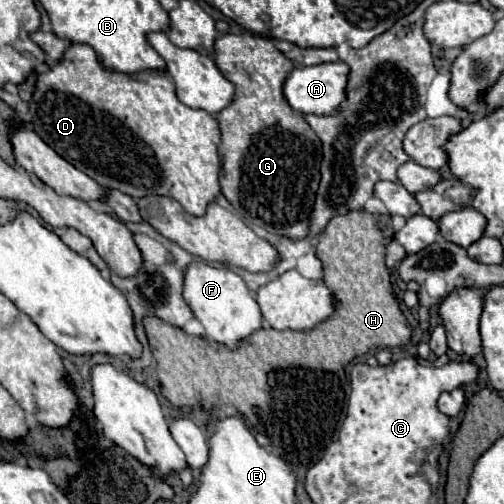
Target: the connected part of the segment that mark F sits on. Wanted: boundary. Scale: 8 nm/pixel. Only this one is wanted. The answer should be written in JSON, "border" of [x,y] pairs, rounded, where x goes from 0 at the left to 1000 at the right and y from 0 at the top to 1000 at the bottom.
{"border":[[[379,520],[367,536],[363,591],[383,615],[387,631],[407,647],[411,671],[466,694],[502,659],[522,651],[522,627],[502,591],[502,579],[486,567],[482,552],[450,532],[423,532],[407,520]]]}

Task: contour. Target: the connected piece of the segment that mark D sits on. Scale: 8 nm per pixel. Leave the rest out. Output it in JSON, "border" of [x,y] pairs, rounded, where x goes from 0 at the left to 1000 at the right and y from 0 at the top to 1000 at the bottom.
{"border":[[[141,87],[141,95],[129,103],[125,119],[97,139],[97,147],[77,147],[73,151],[73,179],[65,187],[65,198],[58,202],[62,218],[62,250],[65,258],[77,266],[77,274],[101,290],[121,313],[129,313],[137,325],[145,325],[149,333],[157,333],[161,341],[169,341],[173,349],[181,349],[196,369],[204,373],[220,373],[220,377],[240,377],[244,385],[276,397],[288,389],[335,389],[343,397],[351,397],[375,425],[383,429],[403,429],[411,409],[419,401],[427,401],[427,393],[438,385],[438,369],[435,369],[435,341],[438,341],[438,317],[435,317],[435,282],[438,282],[438,258],[435,258],[435,242],[427,238],[423,226],[407,222],[407,218],[383,218],[375,210],[367,210],[351,187],[347,187],[347,167],[339,159],[339,151],[331,151],[327,143],[315,139],[292,139],[280,147],[240,147],[240,143],[224,143],[212,139],[208,131],[200,131],[188,99],[173,87]]]}

